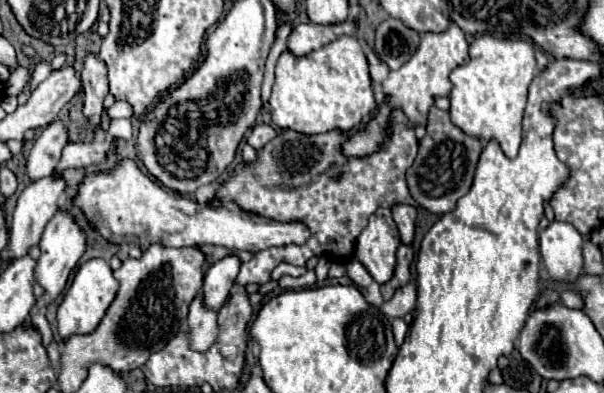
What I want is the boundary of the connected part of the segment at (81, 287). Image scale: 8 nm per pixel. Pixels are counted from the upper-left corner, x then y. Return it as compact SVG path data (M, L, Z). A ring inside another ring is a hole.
M103 258L87 260L83 266L79 266L71 288L63 296L63 302L57 308L57 322L59 322L59 336L65 340L73 334L87 334L97 328L101 318L105 316L107 308L111 306L113 298L119 292L119 282L115 280L109 264Z

